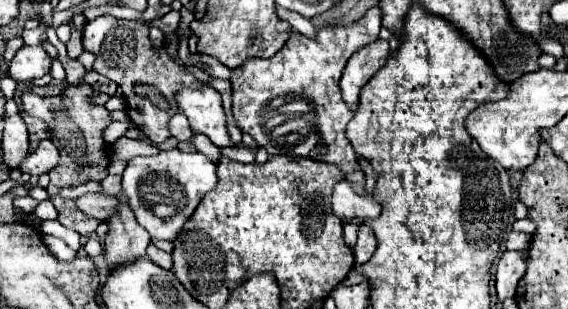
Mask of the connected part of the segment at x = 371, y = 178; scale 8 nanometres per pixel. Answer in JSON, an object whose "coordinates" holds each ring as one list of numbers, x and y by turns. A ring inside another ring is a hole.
{"coordinates":[[357,156,357,160,359,163,359,166,361,166,361,172,365,174,365,192,367,194,373,194,373,190,375,190,375,180,377,180,377,174,373,172,373,168,363,160,363,158,360,158]]}

